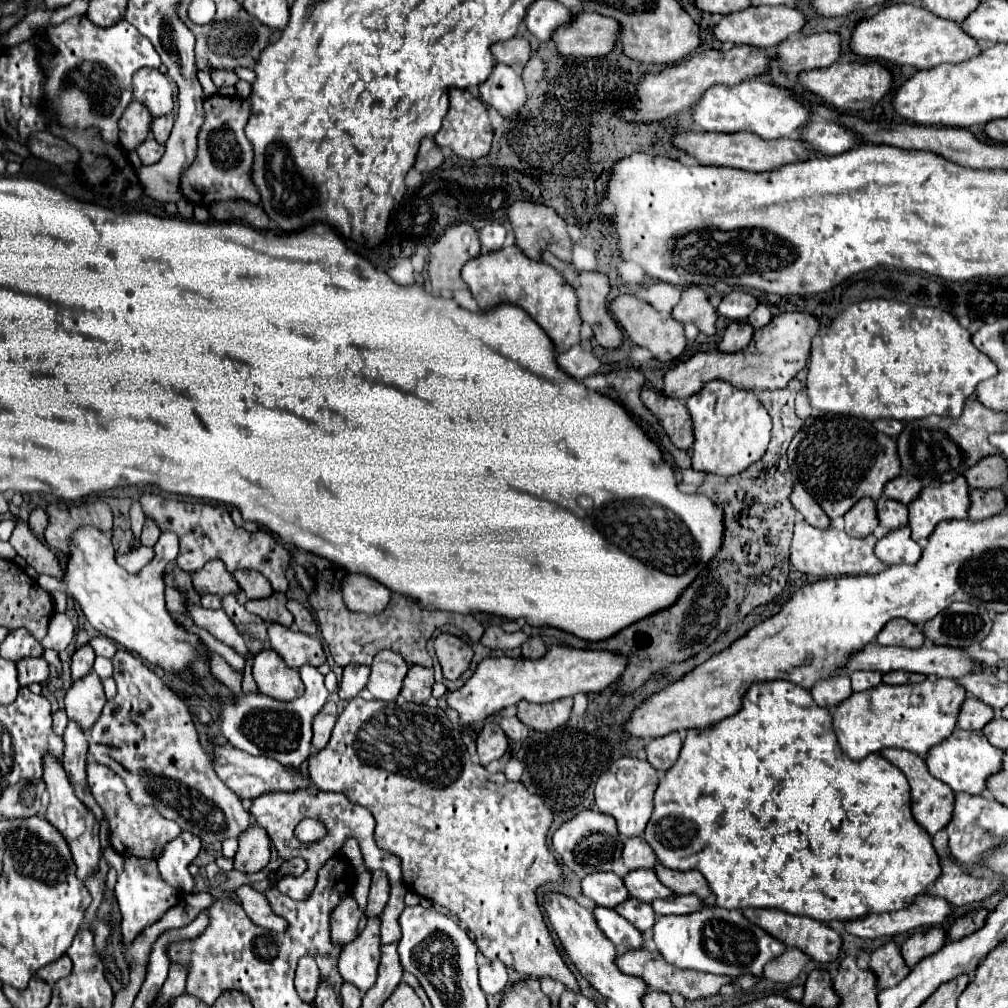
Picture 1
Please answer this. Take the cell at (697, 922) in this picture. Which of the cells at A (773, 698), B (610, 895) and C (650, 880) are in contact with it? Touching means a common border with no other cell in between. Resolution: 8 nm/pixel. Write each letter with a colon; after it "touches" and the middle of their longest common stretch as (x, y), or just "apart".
A: touches (723, 908)
B: apart
C: apart

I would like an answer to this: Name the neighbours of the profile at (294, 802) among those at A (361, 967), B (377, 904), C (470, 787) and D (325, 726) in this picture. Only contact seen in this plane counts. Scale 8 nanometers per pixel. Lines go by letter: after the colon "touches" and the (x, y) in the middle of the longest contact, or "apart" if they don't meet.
A: touches (379, 930)
B: touches (389, 887)
C: touches (374, 828)
D: apart

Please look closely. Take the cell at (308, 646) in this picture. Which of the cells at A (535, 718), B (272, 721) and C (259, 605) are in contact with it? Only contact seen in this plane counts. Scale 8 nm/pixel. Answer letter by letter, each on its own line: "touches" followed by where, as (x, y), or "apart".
A: apart
B: touches (306, 664)
C: touches (280, 624)

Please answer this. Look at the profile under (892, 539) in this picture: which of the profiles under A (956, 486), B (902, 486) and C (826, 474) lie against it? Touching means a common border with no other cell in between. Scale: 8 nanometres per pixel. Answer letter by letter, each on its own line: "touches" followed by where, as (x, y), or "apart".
A: touches (911, 536)
B: apart
C: apart

